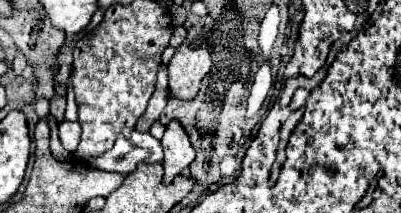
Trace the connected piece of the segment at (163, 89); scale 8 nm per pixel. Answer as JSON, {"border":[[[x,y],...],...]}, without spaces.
{"border":[[[161,64],[157,73],[157,82],[155,91],[149,100],[145,115],[139,119],[137,129],[139,131],[149,131],[149,127],[159,119],[167,105],[167,95],[169,95],[169,85],[167,85],[167,67]]]}

